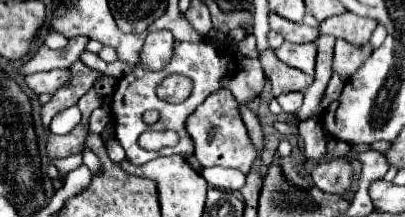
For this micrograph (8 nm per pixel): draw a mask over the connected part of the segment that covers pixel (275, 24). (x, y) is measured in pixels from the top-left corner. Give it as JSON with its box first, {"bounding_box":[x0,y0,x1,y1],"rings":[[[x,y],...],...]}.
{"bounding_box":[269,16,319,44],"rings":[[[269,16],[269,24],[271,30],[283,34],[283,38],[287,42],[295,42],[295,44],[305,44],[305,42],[315,42],[319,32],[311,26],[303,26],[303,24],[293,24],[289,20],[281,20],[281,16]]]}

